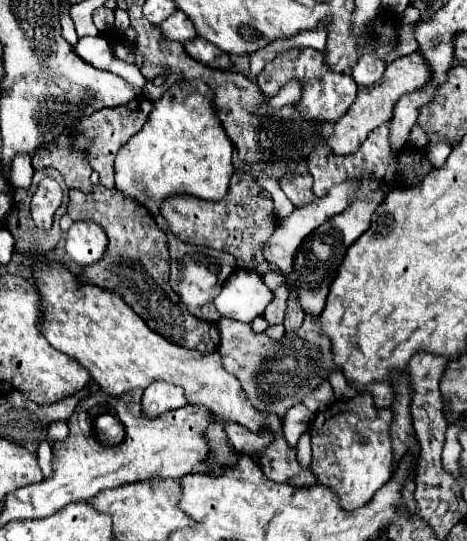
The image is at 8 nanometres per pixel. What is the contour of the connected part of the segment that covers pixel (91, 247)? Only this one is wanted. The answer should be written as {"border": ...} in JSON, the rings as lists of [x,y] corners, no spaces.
{"border":[[[77,221],[67,231],[65,251],[79,265],[97,263],[107,249],[107,235],[101,225],[93,221]]]}

